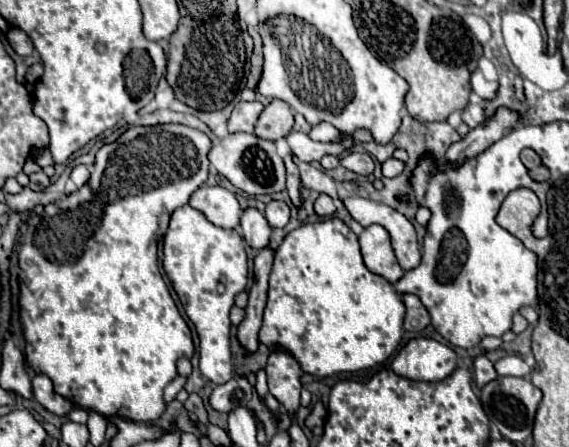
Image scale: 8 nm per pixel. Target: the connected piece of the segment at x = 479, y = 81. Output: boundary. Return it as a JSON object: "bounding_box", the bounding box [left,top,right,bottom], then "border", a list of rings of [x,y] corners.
{"bounding_box":[472,68,498,100],"border":[[[476,68],[476,70],[472,72],[472,90],[474,90],[480,98],[484,98],[484,100],[492,100],[492,98],[496,96],[498,82],[486,82],[484,76],[482,76],[482,72]]]}

